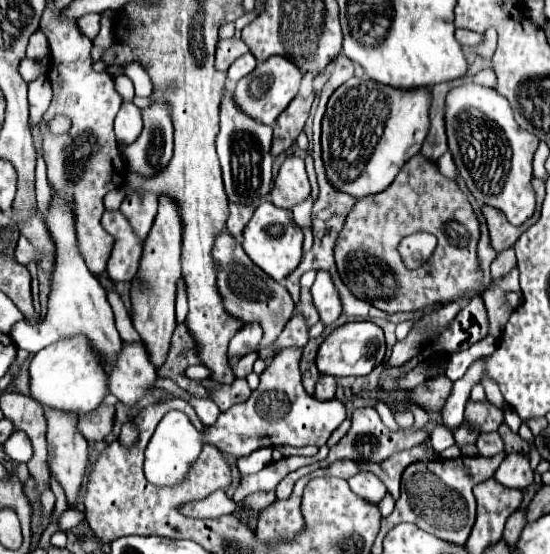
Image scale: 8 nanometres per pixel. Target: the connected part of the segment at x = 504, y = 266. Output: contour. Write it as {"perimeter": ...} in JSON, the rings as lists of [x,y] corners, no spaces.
{"perimeter":[[[506,249],[506,251],[498,253],[498,257],[492,261],[492,281],[502,279],[502,277],[508,275],[514,267],[516,267],[516,255],[514,255],[512,249]]]}

